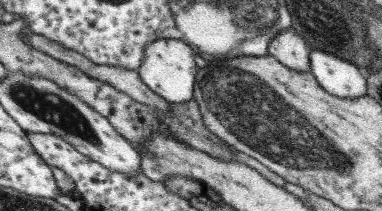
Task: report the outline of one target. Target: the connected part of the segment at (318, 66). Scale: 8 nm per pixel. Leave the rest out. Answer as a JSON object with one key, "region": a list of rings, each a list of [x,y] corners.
{"region":[[[322,50],[308,52],[309,72],[328,94],[336,98],[360,98],[366,94],[365,78],[358,68]]]}

